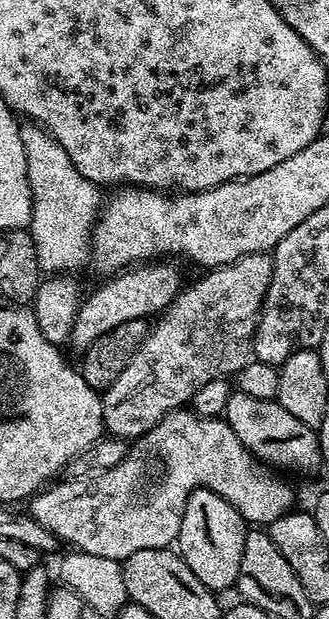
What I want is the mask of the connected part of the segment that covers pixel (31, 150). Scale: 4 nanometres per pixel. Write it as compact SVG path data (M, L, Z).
M22 126L21 140L27 153L27 177L33 198L33 212L27 230L35 241L35 257L42 272L77 273L73 271L79 270L84 263L86 266L91 259L93 225L103 206L102 192L98 184L87 181L87 177L71 165L67 149L49 136L45 128Z

